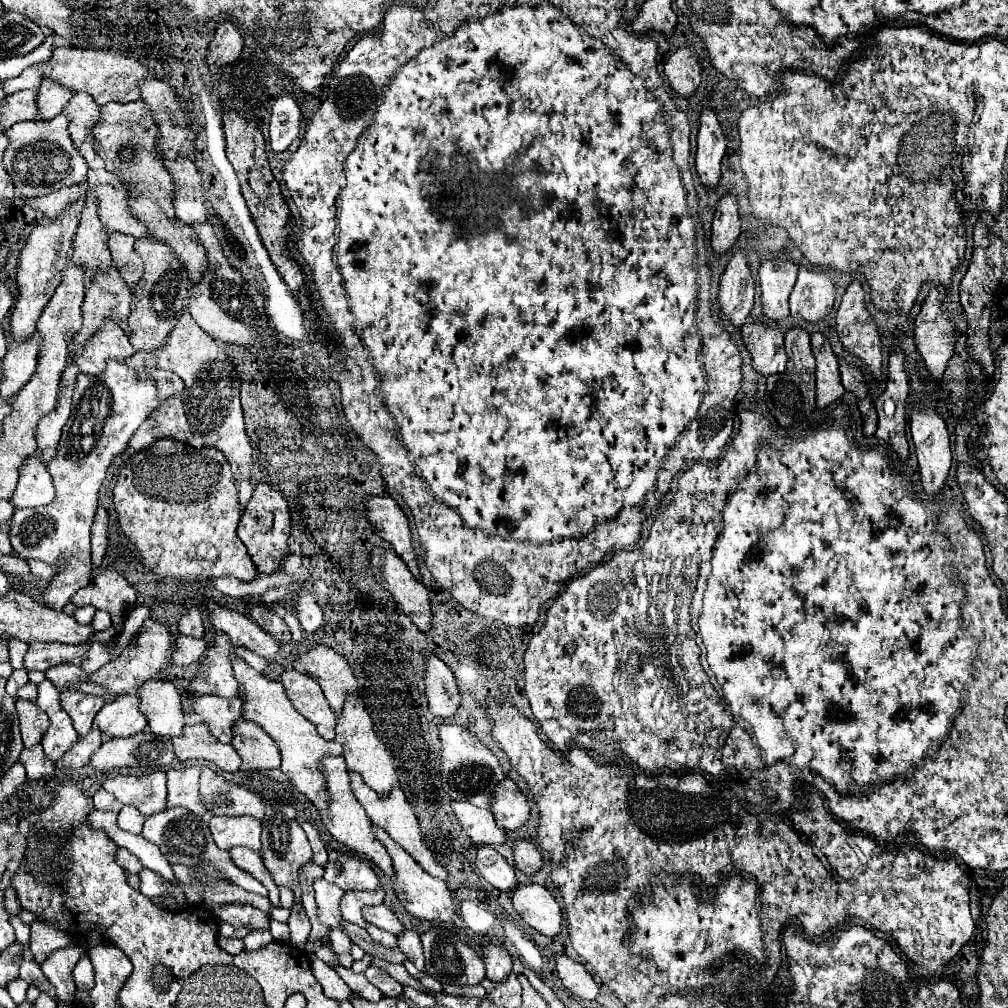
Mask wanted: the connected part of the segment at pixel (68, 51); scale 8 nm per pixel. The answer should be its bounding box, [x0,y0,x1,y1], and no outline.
[40,48,154,106]

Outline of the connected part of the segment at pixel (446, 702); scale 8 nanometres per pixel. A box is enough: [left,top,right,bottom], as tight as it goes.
[424,654,460,716]

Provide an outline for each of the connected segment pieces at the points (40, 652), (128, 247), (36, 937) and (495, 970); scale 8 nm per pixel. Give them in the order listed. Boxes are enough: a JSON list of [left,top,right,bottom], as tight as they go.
[[24,642,88,672],[112,234,142,284],[30,920,72,964],[484,944,512,982]]

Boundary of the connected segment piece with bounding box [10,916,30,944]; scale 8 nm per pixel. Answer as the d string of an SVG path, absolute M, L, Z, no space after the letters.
M14 916L10 922L12 922L14 930L16 930L16 940L22 942L22 944L28 944L28 930L30 930L30 926L24 924L24 922L20 920L20 916Z

